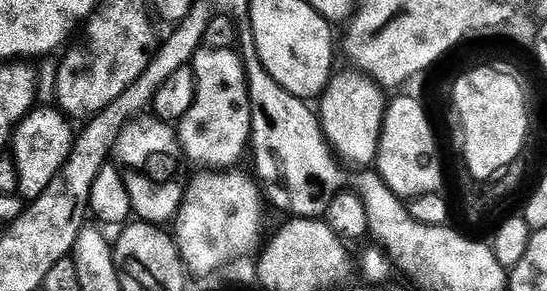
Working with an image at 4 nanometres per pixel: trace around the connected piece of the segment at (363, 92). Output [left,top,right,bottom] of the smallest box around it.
[319,70,387,164]

